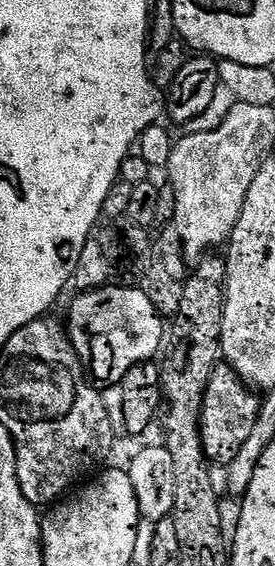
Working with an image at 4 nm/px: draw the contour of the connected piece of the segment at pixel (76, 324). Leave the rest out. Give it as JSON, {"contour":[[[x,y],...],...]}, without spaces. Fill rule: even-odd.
{"contour":[[[108,285],[76,296],[65,326],[88,380],[99,385],[119,384],[133,365],[152,362],[160,354],[165,319],[141,289]]]}

